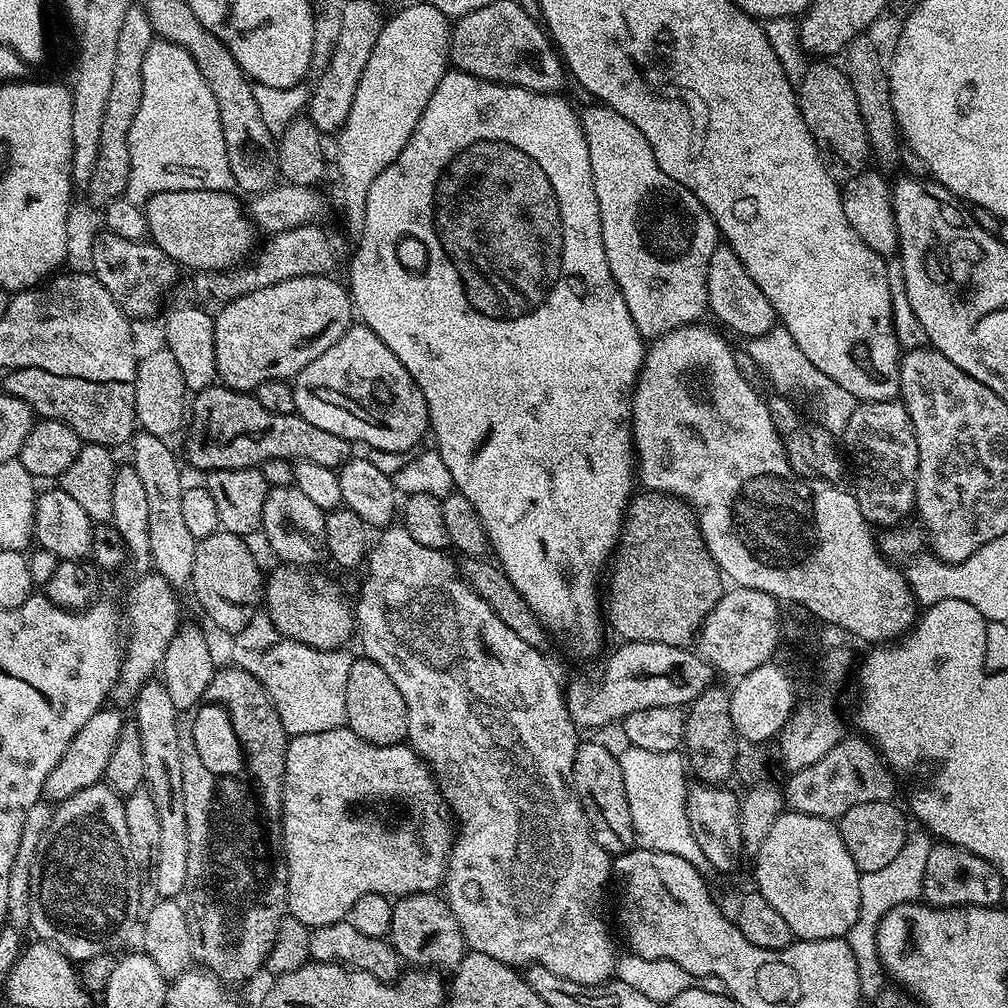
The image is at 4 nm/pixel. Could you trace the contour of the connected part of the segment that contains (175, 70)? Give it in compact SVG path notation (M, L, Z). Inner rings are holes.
M153 39L150 50L146 50L146 62L142 62L142 106L138 106L138 114L134 114L134 122L130 126L128 145L130 146L130 178L128 179L128 191L126 199L138 205L145 205L154 194L163 192L181 192L182 190L218 190L229 191L235 185L236 179L230 170L230 162L227 161L226 143L223 142L222 123L219 121L218 103L210 86L203 80L188 80L188 58L190 54L182 46L163 39Z

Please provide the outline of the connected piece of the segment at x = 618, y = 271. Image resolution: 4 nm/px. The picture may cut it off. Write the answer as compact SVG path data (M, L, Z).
M599 102L593 103L593 105L593 108L588 108L585 112L581 111L579 118L586 138L586 146L590 150L590 170L594 178L594 194L598 198L606 262L610 266L610 274L614 274L614 282L618 286L618 290L622 290L622 298L626 298L630 318L634 318L634 326L638 326L641 337L664 336L675 328L697 323L703 317L700 315L705 315L708 312L708 267L710 266L710 254L714 254L718 243L716 223L712 221L712 215L705 210L702 202L698 202L698 198L694 198L694 194L690 190L686 190L686 186L682 186L674 178L670 178L670 174L666 174L661 170L654 158L654 150L650 150L650 142L646 142L642 130L638 130L638 126L634 126L634 122L622 118L622 114L618 114L612 108L605 108Z

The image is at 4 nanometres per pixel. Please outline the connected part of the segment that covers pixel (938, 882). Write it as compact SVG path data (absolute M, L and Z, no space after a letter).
M933 843L926 857L926 874L922 896L933 908L958 908L962 904L986 906L999 905L1004 896L1006 881L990 862L978 858L970 850L962 850L953 844Z

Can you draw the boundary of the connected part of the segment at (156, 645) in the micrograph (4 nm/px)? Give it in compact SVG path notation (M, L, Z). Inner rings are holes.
M154 570L145 571L141 576L144 577L128 592L124 664L120 667L120 678L114 689L117 697L125 696L128 702L135 701L141 686L157 675L164 662L166 646L170 646L170 638L174 638L182 623L177 589Z

